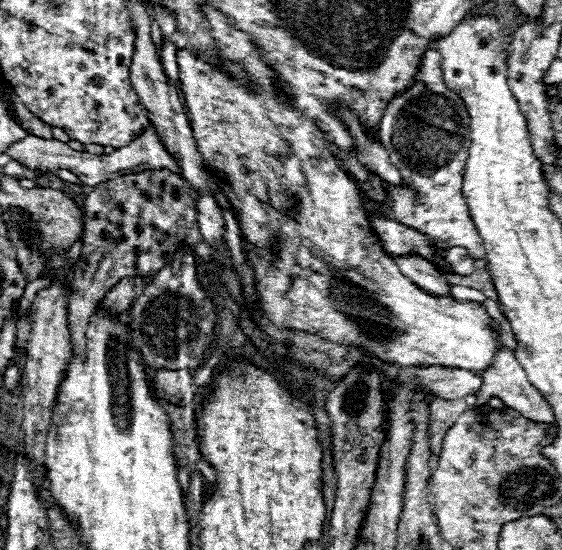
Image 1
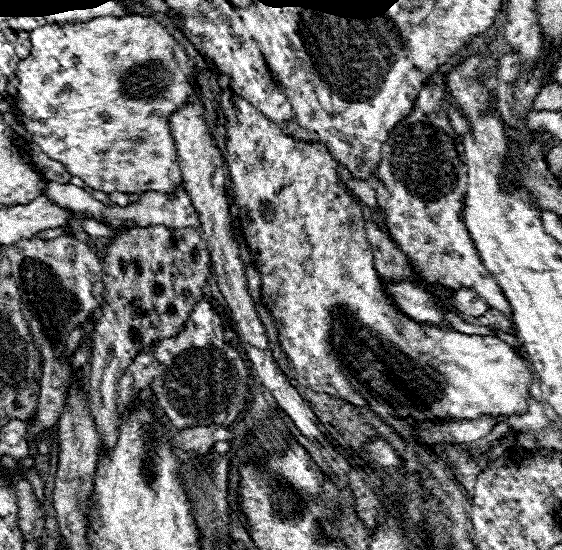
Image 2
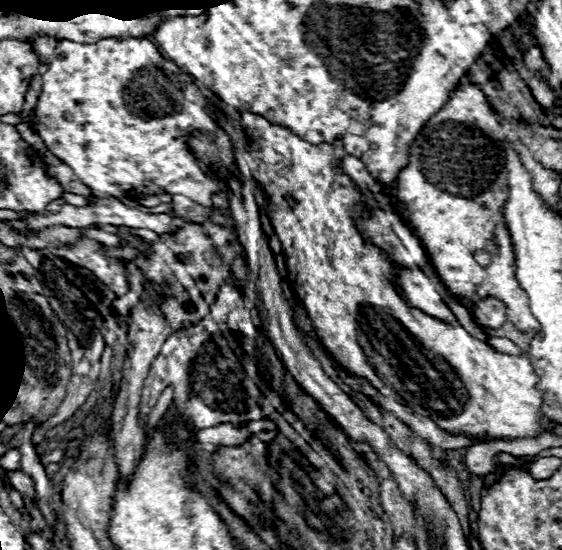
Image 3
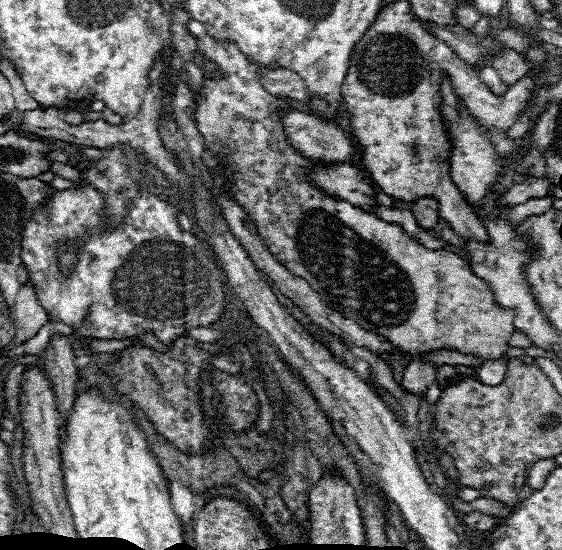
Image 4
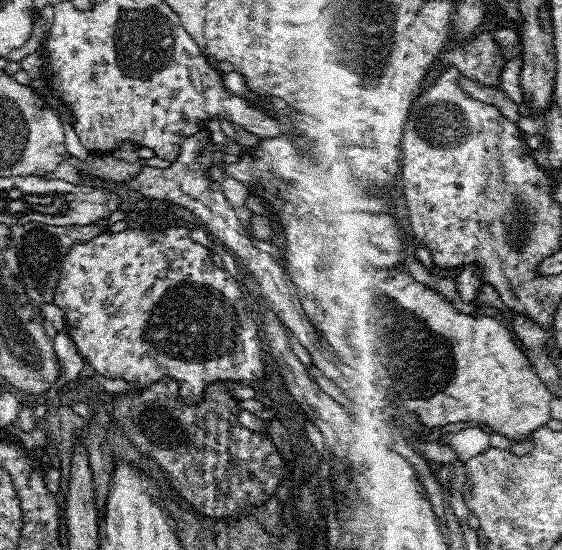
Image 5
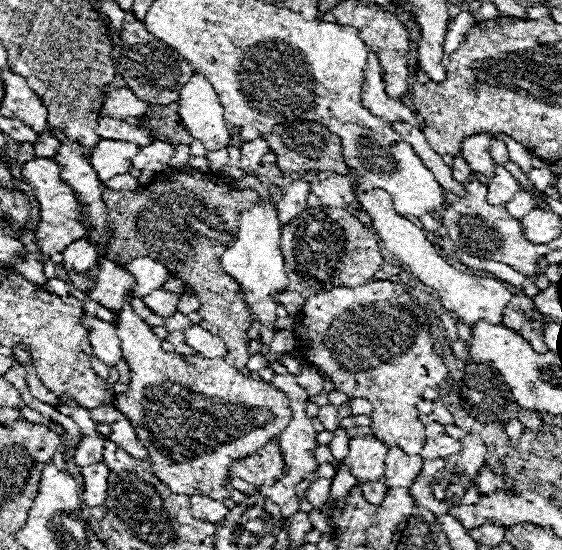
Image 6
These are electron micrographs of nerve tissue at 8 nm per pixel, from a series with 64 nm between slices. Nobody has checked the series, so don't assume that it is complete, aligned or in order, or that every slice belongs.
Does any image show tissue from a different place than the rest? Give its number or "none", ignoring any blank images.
6

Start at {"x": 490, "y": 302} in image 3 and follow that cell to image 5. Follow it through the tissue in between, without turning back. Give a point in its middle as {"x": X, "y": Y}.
{"x": 471, "y": 280}

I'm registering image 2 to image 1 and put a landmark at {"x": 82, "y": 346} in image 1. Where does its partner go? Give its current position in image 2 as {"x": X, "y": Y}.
{"x": 107, "y": 411}

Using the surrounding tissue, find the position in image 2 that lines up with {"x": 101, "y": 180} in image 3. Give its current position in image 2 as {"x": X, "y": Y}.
{"x": 87, "y": 174}

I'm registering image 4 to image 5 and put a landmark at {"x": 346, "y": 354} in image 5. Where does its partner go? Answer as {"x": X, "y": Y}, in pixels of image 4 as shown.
{"x": 303, "y": 270}

